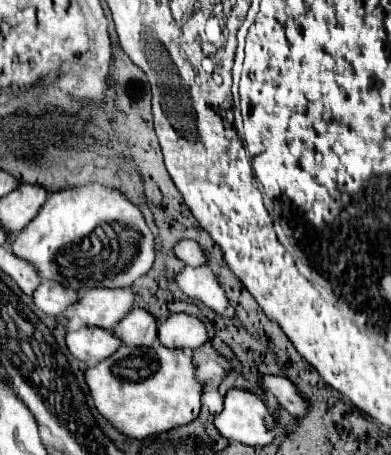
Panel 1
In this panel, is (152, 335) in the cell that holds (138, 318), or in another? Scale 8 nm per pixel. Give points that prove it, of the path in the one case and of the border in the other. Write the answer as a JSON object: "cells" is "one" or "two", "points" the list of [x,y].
{"cells":"one","points":[[152,326]]}

